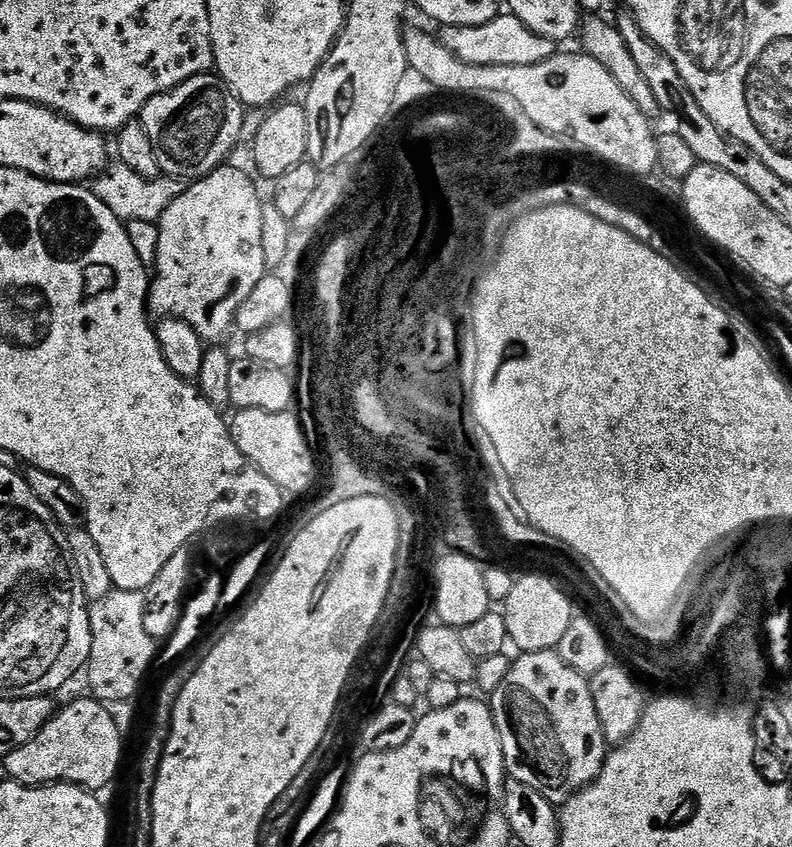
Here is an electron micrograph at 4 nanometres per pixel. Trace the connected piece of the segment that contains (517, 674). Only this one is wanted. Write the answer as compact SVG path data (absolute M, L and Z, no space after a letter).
M556 650L520 652L517 657L512 660L510 674L506 674L502 686L490 696L492 717L502 742L504 766L511 779L534 786L534 790L553 806L562 806L575 792L581 792L596 781L608 758L610 745L598 722L598 710L594 710L589 677L574 670L574 666L568 666Z

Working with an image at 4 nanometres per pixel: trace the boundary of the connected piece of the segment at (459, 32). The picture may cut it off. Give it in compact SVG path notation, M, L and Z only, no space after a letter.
M501 14L490 22L473 28L445 27L442 39L454 55L462 58L462 62L470 62L478 66L534 66L534 62L546 62L546 58L556 55L557 41L542 38L542 34L534 34L527 26L511 14Z

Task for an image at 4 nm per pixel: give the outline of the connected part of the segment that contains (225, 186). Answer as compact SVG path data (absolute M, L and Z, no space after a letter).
M221 166L201 180L193 180L184 192L162 214L158 221L158 258L148 290L147 311L153 317L176 316L185 320L206 342L220 342L224 335L233 331L238 306L246 302L250 290L266 274L262 254L262 214L266 207L260 201L256 184L240 168Z

